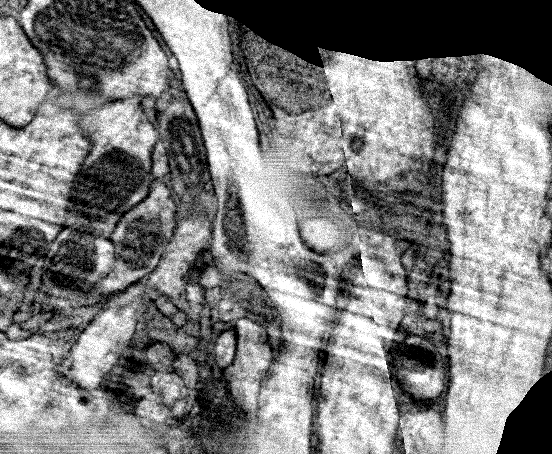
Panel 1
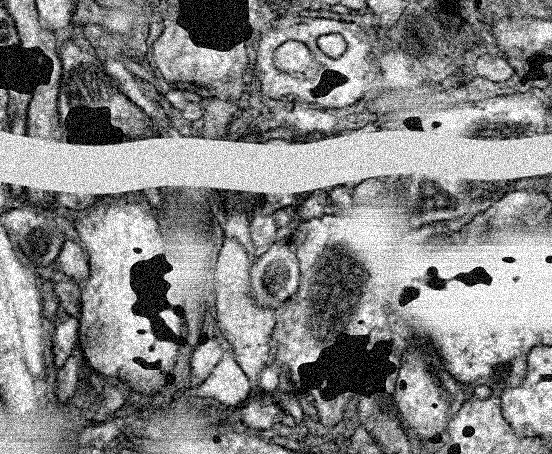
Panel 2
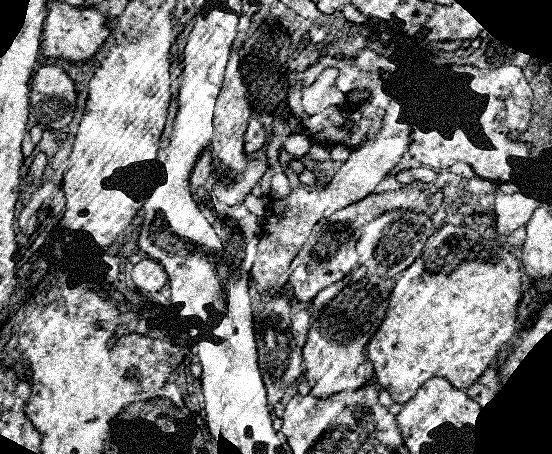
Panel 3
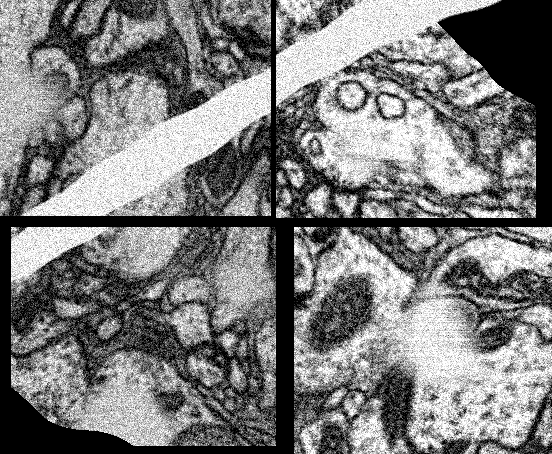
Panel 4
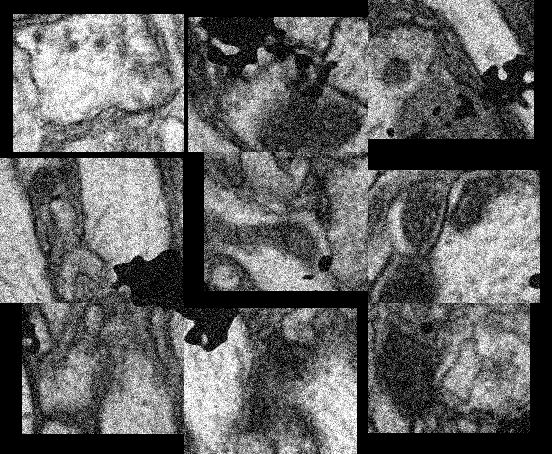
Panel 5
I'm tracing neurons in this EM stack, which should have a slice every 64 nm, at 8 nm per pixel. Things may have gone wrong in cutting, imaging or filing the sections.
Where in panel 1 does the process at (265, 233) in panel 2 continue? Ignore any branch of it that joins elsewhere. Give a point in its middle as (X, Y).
(224, 348)

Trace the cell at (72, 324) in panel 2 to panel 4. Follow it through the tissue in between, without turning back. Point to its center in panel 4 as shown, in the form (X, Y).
(39, 168)

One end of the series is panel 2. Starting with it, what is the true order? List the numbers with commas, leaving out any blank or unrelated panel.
2, 4, 5, 3, 1

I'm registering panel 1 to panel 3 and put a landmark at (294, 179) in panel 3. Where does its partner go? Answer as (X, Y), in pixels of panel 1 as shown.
(182, 307)

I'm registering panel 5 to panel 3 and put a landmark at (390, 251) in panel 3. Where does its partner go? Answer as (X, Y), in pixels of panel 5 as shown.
(419, 220)

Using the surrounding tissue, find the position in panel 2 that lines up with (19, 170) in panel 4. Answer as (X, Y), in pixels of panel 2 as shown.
(50, 341)

